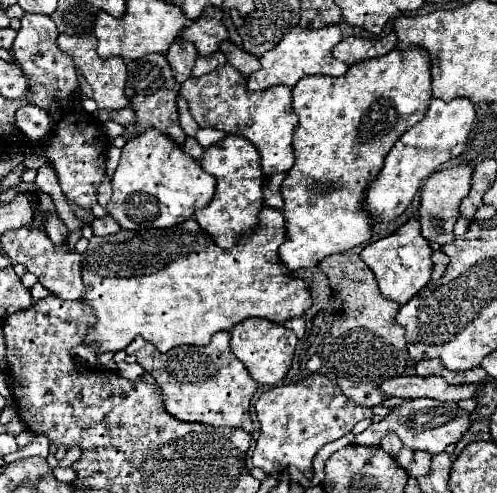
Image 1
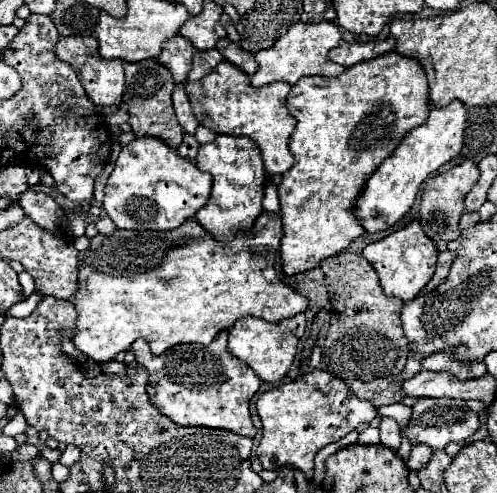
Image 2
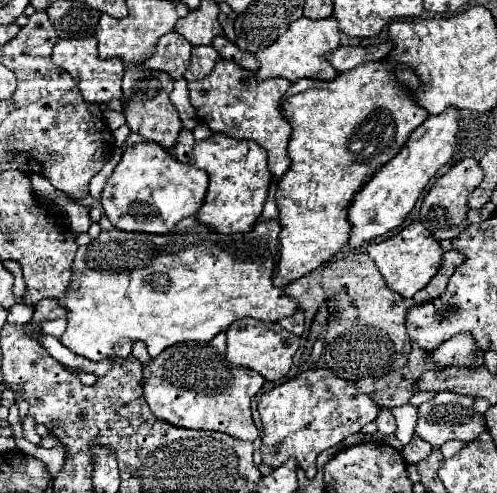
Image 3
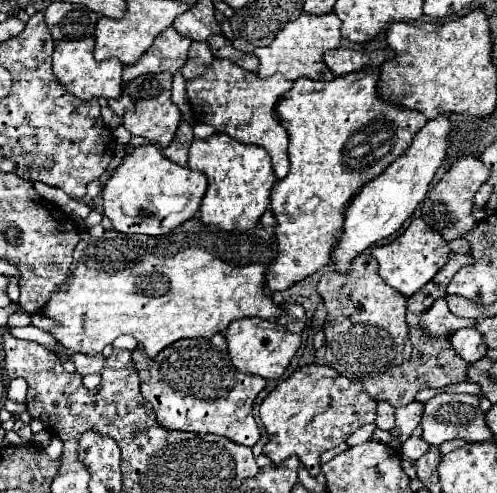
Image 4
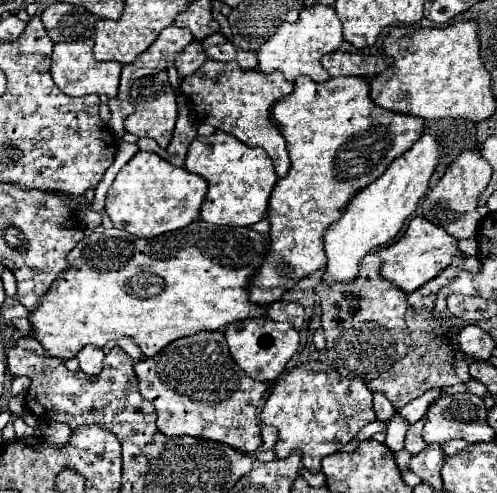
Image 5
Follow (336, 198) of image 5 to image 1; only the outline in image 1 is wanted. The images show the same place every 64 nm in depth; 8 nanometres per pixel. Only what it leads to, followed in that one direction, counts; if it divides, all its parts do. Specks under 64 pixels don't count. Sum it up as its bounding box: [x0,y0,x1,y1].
[280,48,430,270]

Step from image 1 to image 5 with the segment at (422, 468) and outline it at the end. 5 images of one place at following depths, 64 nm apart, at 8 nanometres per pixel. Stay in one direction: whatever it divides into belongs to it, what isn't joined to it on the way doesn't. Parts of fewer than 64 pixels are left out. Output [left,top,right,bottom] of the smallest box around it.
[404,420,426,454]

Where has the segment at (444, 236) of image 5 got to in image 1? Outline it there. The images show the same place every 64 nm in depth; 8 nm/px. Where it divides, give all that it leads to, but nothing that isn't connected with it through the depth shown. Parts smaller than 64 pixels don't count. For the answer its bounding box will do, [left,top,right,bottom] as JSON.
[360,220,432,304]

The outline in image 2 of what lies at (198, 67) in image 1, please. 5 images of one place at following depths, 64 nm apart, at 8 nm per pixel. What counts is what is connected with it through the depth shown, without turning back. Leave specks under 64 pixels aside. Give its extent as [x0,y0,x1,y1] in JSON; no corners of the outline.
[188,48,222,82]

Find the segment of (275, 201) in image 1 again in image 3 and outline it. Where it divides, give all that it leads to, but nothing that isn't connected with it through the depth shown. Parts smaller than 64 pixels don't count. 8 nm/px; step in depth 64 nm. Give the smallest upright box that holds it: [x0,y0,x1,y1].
[262,180,278,220]

